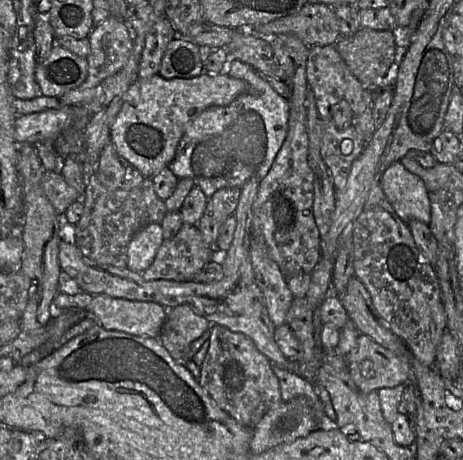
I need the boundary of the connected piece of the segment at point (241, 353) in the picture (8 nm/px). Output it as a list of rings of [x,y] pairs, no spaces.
[[[212,324],[209,350],[200,367],[199,384],[215,404],[238,423],[254,428],[268,410],[282,402],[279,379],[271,361],[243,333]]]

